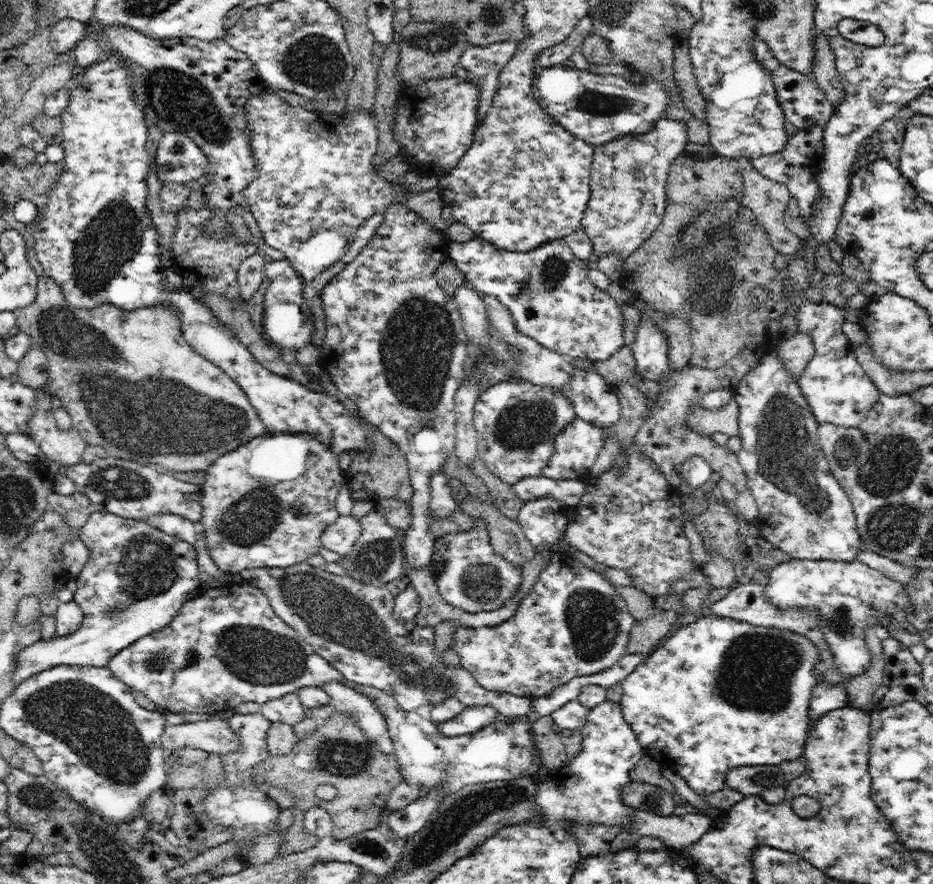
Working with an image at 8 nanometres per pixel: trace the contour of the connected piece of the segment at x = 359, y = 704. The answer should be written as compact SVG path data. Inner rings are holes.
M338 681L326 683L321 686L321 689L328 693L330 703L340 713L354 717L354 721L358 721L364 736L372 739L378 745L378 749L382 749L386 754L393 753L393 742L388 732L386 719L370 697Z

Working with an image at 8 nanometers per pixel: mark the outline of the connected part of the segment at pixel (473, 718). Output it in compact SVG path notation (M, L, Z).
M490 705L465 707L458 716L446 722L438 722L440 733L446 737L466 736L477 730L482 730L485 726L492 724L496 720L498 711Z

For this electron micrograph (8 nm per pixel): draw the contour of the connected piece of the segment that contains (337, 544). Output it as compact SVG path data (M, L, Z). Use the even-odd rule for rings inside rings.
M340 515L336 522L324 529L321 536L322 546L338 552L345 557L353 547L355 540L361 535L361 522L358 518Z

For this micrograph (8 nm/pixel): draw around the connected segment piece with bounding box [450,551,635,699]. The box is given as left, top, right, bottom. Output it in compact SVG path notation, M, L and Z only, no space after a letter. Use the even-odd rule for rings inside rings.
M557 551L555 559L546 564L538 582L519 602L517 611L508 620L493 627L462 626L453 634L450 647L458 651L461 666L471 672L487 691L537 699L577 676L602 672L622 660L628 654L627 642L634 625L634 617L625 600L622 600L620 609L620 596L612 583L582 562L573 560L566 551Z

